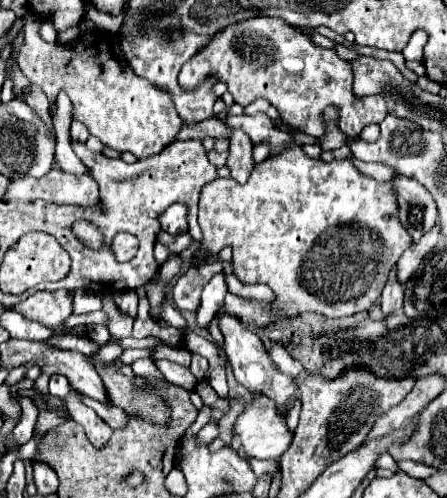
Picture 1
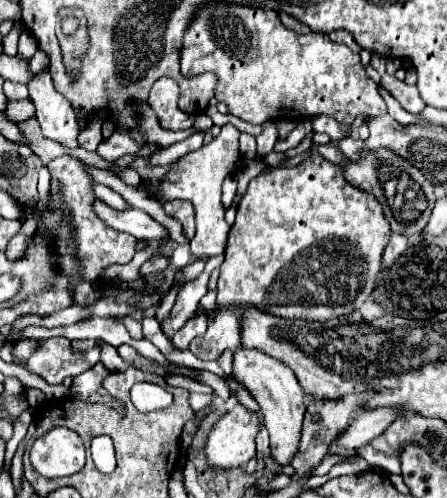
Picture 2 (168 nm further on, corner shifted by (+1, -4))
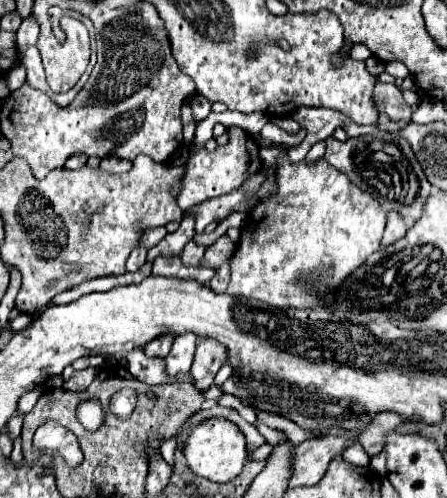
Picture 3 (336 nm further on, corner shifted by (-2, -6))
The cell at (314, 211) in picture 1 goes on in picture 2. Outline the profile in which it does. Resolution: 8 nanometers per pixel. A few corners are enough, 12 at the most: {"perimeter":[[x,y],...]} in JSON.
{"perimeter":[[319,152],[253,178],[189,350],[241,310],[331,320],[377,286],[391,230]]}

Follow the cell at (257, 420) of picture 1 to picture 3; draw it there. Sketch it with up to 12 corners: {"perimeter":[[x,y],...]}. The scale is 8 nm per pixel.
{"perimeter":[[222,416],[192,426],[188,468],[212,482],[236,478],[244,434]]}

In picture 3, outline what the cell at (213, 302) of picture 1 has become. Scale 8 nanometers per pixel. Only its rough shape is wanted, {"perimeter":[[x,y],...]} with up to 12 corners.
{"perimeter":[[182,334],[164,358],[166,374],[188,372],[196,350],[194,334]]}

